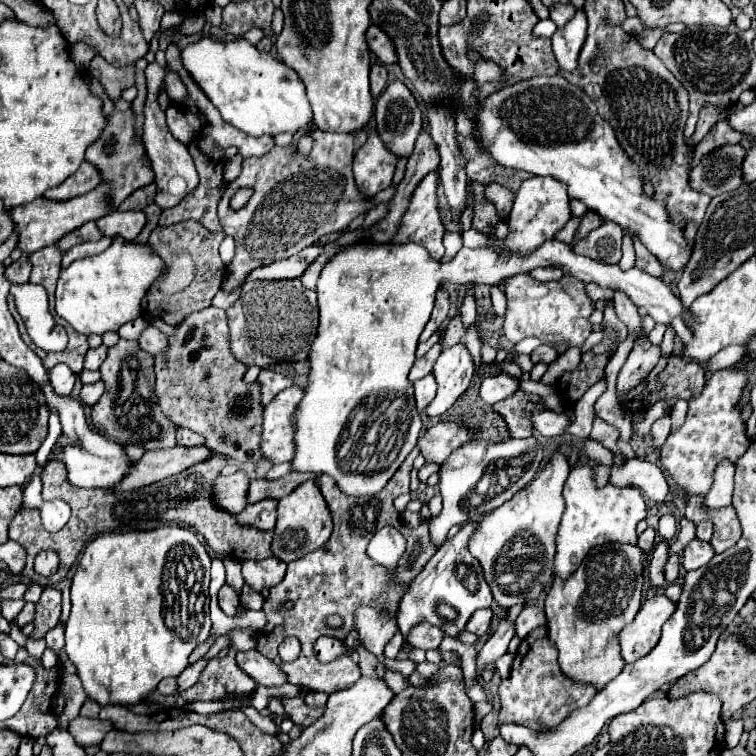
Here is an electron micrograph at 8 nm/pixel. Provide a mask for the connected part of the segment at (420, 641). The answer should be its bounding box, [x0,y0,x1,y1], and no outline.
[407,624,445,650]

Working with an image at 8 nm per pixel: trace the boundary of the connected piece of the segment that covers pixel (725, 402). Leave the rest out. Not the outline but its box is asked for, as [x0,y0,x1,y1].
[661,370,751,494]

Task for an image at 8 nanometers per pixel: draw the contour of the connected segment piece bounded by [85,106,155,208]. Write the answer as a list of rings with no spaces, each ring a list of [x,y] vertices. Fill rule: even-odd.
[[[129,106],[127,110],[115,110],[107,116],[107,126],[103,128],[101,136],[87,148],[85,160],[95,164],[103,176],[105,182],[109,182],[111,188],[111,206],[117,208],[131,192],[137,188],[143,188],[153,182],[155,172],[151,168],[151,162],[147,158],[143,140],[135,132],[135,110]]]

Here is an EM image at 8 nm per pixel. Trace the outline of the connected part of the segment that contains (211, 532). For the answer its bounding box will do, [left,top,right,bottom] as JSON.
[9,454,273,586]

